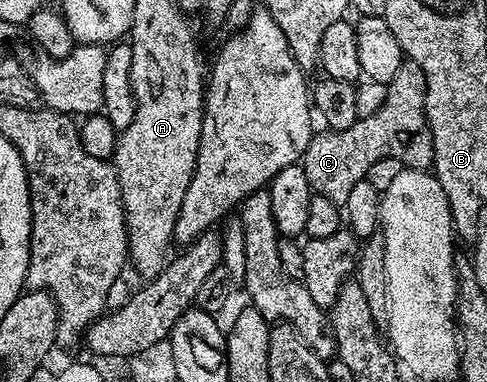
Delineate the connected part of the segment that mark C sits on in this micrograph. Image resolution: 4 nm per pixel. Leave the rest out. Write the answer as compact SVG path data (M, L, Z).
M405 59L394 79L387 82L384 103L374 115L359 118L346 131L313 132L302 164L313 194L343 206L354 183L365 180L370 166L383 157L398 159L409 169L427 170L434 159L434 143L426 119L426 77L418 63Z

